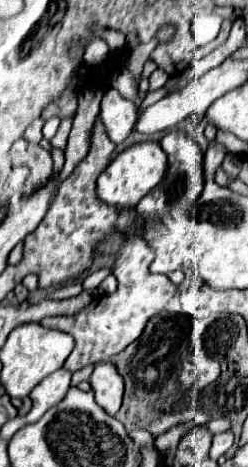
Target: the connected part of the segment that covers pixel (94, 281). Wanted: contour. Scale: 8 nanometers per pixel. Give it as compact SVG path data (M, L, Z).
M99 269L97 273L93 273L93 275L89 275L85 281L83 281L83 289L87 289L87 291L91 291L91 289L97 289L99 285L101 285L101 281L109 275L111 271L109 269Z

